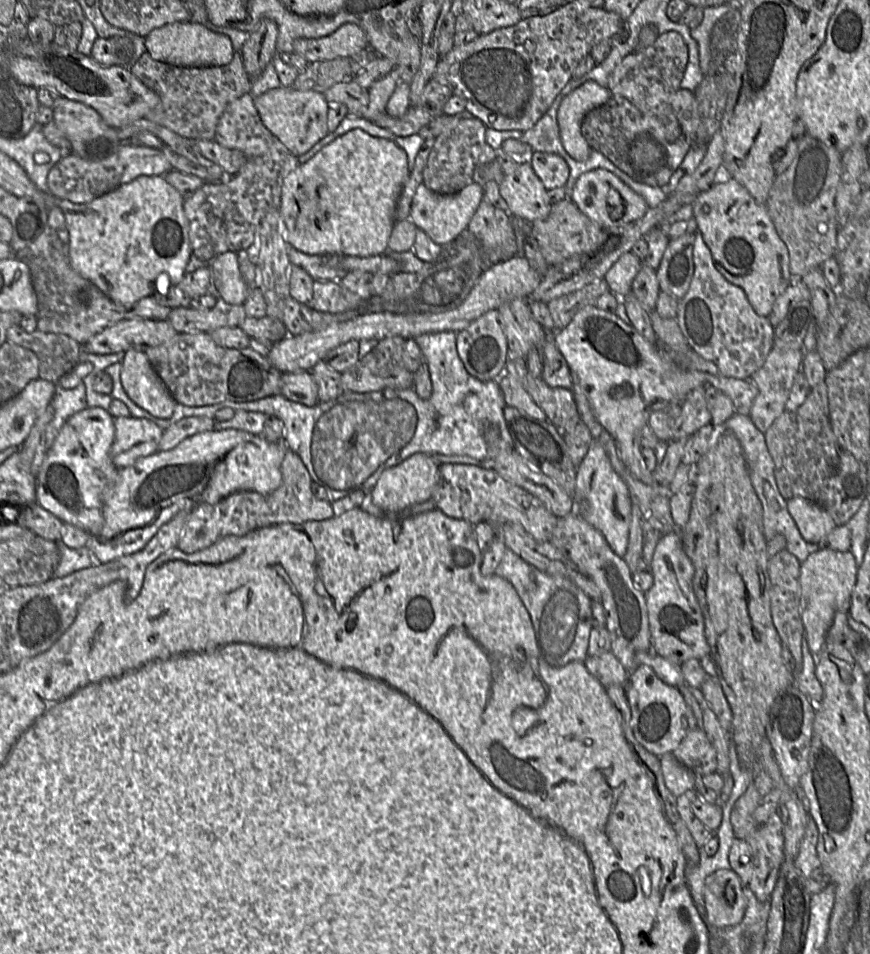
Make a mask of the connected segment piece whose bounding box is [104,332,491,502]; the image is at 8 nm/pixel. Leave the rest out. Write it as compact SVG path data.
M436 332L422 334L414 338L421 350L422 358L427 362L429 368L432 391L428 399L420 398L413 387L408 389L384 388L367 393L345 392L335 399L327 402L319 401L316 405L309 407L293 402L279 394L251 402L221 402L200 407L176 404L173 415L168 419L162 419L152 416L128 397L120 379L122 363L115 363L104 371L113 380L112 398L124 402L131 416L151 420L163 430L186 417L213 418L215 413L223 408L231 408L236 412L260 412L280 418L285 425L282 442L288 449L299 455L314 484L324 487L327 491L335 491L327 492L326 495L326 500L333 502L355 489L371 490L384 470L401 463L415 453L466 455L479 462L488 461L488 447L484 431L485 426L491 421L481 415L476 405L478 399L476 399L474 392L470 392L469 385L467 385L469 378L457 353L456 335L457 332Z

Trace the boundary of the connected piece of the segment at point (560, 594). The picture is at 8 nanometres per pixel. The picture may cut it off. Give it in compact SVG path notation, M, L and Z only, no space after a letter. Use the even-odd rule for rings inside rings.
M508 548L494 573L513 585L528 610L542 659L553 667L584 661L594 618L593 600L583 590L566 577L540 571Z

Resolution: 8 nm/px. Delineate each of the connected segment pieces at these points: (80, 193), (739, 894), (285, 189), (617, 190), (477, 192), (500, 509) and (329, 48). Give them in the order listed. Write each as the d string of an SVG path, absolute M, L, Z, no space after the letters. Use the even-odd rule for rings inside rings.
M125 142L111 155L100 160L86 160L74 154L62 157L48 173L47 190L59 200L85 204L139 176L165 175L171 170L169 160L159 149L134 147Z
M720 869L706 877L703 899L708 923L715 929L738 925L744 919L747 909L747 898L739 876L731 869Z
M361 129L335 138L283 180L279 213L285 240L293 249L309 255L368 257L387 253L397 201L409 172L406 152L393 141L373 137Z
M604 169L591 170L580 175L569 199L584 215L603 228L630 223L642 217L649 208L642 196Z
M477 180L453 194L438 194L420 184L413 196L409 220L436 244L446 245L456 239L469 224L477 207L483 200L483 181Z
M443 463L438 467L439 480L431 496L435 508L449 517L476 525L480 521L493 524L520 525L537 542L550 542L558 517L525 489L504 479L494 469L474 464Z
M346 23L331 34L319 38L298 38L293 53L309 63L351 58L368 48L365 32L355 24Z

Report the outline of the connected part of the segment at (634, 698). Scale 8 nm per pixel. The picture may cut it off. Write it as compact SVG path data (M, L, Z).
M642 664L630 672L624 688L631 710L633 734L638 743L652 754L659 757L672 754L684 737L696 728L696 717L679 688L660 680L650 666Z

